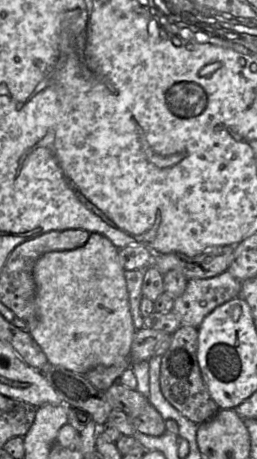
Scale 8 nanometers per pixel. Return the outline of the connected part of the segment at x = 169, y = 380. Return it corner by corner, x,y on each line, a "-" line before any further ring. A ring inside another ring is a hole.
181,326
171,337
171,344
162,356
161,392
180,414
200,425
211,419
220,409
211,398
199,368
197,360
198,329
192,326

